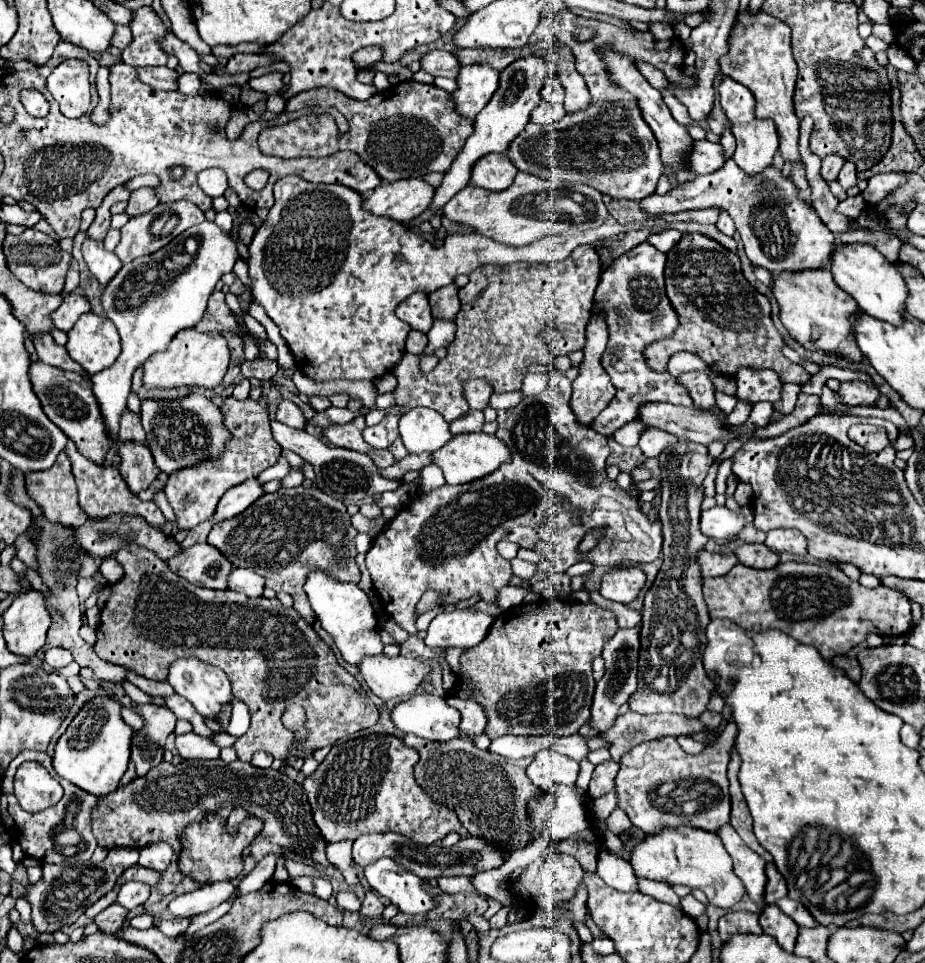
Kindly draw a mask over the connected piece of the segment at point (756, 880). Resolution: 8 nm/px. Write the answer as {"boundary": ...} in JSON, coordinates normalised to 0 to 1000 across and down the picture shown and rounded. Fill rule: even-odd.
{"boundary":[[[785,856],[783,860],[776,860],[776,868],[781,870],[791,893],[796,895],[796,910],[804,916],[809,930],[815,937],[826,937],[826,920],[828,920],[826,899],[828,899],[828,895],[804,876],[804,872],[796,866],[796,862],[789,856]]]}

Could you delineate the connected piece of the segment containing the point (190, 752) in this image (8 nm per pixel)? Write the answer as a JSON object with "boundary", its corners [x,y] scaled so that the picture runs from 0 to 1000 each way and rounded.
{"boundary":[[[210,760],[190,764],[190,777],[197,787],[203,789],[234,789],[238,787],[238,775]]]}

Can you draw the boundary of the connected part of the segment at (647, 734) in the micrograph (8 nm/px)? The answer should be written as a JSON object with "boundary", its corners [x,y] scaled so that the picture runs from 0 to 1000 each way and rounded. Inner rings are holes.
{"boundary":[[[679,739],[666,748],[666,752],[651,762],[662,773],[662,787],[668,791],[679,777],[685,777],[688,773],[709,768],[716,764],[735,764],[735,762],[752,762],[761,760],[763,754],[752,746],[744,748],[744,744],[731,744],[731,741],[688,741]]]}

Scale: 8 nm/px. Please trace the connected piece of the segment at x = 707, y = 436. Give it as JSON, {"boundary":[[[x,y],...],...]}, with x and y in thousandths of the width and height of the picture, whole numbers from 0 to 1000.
{"boundary":[[[696,420],[692,424],[692,434],[696,440],[720,447],[733,457],[746,457],[765,463],[772,457],[787,459],[789,447],[778,440],[774,430],[765,430],[752,424],[726,422],[726,420]]]}

